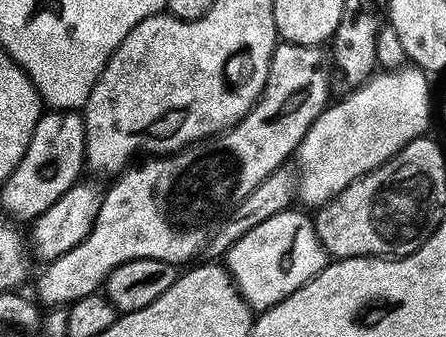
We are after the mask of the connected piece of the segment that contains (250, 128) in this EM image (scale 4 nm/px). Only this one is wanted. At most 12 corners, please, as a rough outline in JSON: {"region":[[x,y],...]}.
{"region":[[312,45],[274,48],[231,129],[147,156],[39,275],[68,307],[132,259],[175,267],[287,164],[331,100]]}

